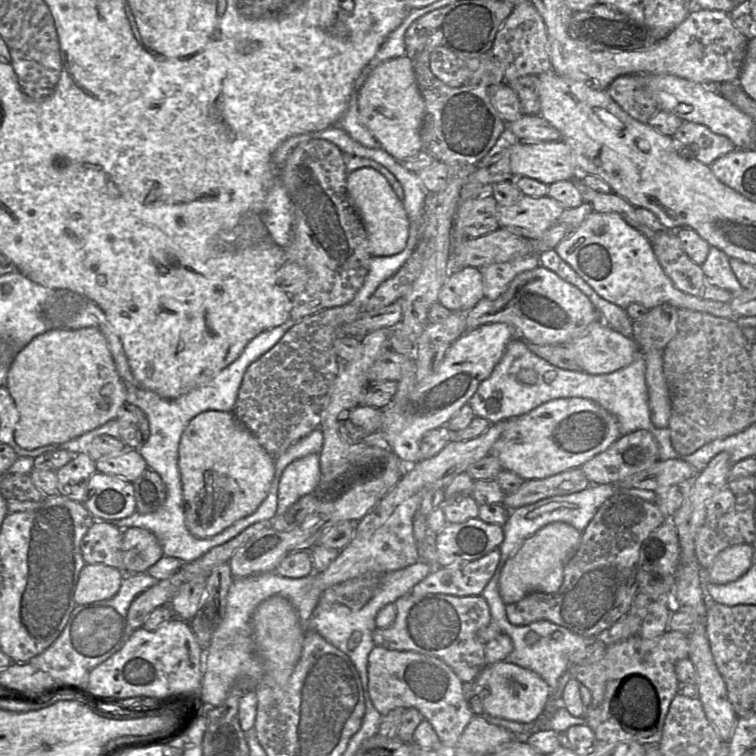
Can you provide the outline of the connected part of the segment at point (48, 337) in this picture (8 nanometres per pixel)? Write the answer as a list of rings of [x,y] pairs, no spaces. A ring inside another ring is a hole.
[[[96,328],[53,329],[35,337],[15,356],[6,387],[19,412],[15,442],[26,450],[62,444],[110,420],[126,403],[126,389],[105,336]]]

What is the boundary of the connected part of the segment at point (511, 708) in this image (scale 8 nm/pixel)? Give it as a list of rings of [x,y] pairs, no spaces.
[[[507,661],[488,664],[474,682],[480,688],[483,713],[510,721],[535,721],[550,697],[550,687],[537,673]]]

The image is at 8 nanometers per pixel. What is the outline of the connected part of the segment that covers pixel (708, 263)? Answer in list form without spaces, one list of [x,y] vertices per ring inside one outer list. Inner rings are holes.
[[[711,246],[706,260],[700,266],[711,284],[728,290],[735,297],[744,289],[733,273],[729,259],[723,251]]]

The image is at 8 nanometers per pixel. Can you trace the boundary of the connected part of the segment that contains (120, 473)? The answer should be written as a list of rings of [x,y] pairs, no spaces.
[[[127,448],[121,455],[96,461],[96,471],[133,482],[148,468],[140,452]]]

